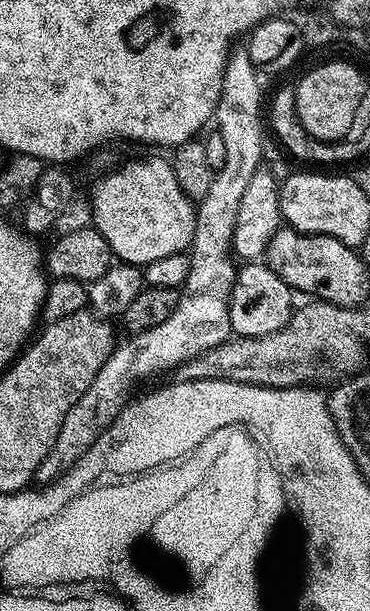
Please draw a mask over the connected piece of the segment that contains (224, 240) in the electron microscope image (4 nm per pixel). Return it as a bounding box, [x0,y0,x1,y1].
[35,50,266,485]

